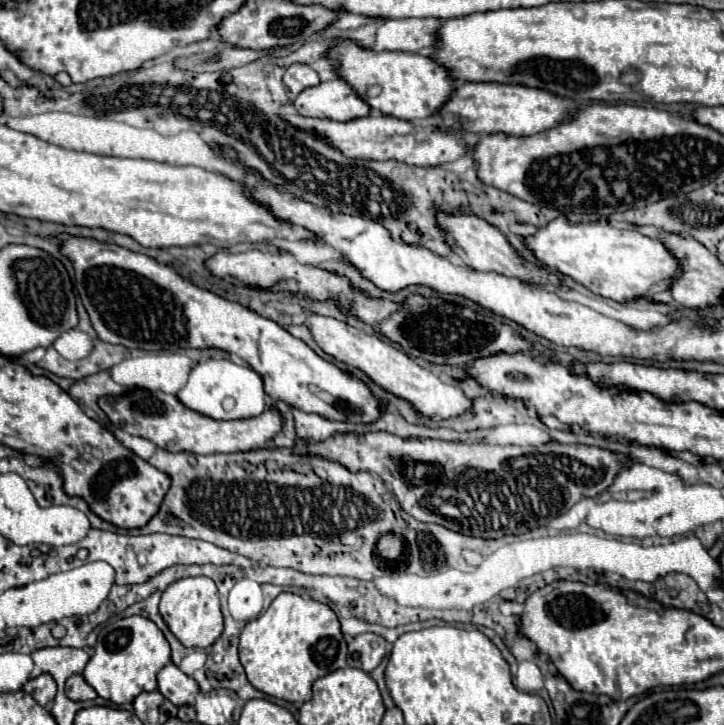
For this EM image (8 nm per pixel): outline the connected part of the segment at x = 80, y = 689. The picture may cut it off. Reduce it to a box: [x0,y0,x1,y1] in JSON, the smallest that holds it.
[65,674,97,700]

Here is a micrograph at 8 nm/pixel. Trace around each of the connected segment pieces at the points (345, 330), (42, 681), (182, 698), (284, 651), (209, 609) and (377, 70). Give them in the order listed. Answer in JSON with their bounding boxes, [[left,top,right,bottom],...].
[[307,314,471,420],[23,674,55,706],[157,662,199,706],[239,592,347,702],[159,576,223,648],[329,40,455,120]]

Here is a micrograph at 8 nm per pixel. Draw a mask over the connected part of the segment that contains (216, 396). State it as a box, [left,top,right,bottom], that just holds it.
[177,358,267,420]

